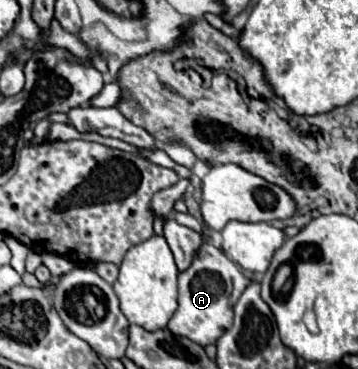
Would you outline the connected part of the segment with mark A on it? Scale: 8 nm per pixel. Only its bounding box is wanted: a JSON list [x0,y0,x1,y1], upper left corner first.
[167,243,249,347]

